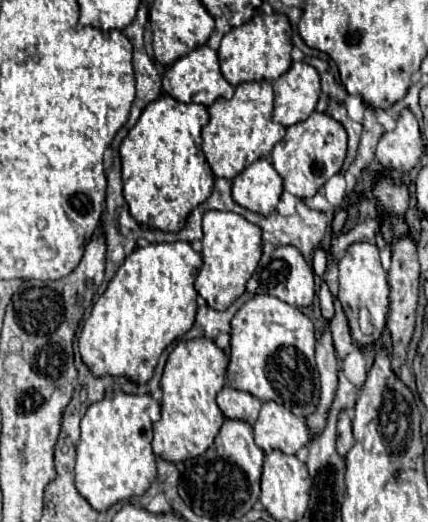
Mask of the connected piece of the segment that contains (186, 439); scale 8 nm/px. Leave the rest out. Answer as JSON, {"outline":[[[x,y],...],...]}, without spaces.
{"outline":[[[206,337],[180,341],[168,355],[162,387],[162,417],[152,425],[152,449],[166,461],[186,461],[188,457],[202,455],[218,435],[224,415],[216,405],[216,393],[226,385],[226,353]]]}

